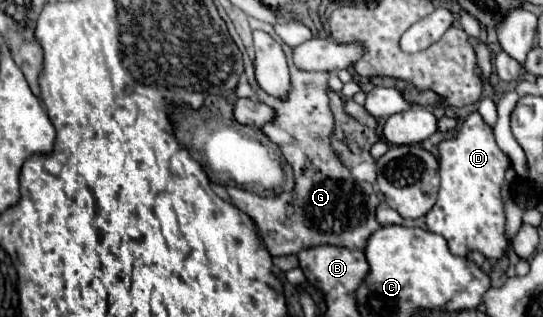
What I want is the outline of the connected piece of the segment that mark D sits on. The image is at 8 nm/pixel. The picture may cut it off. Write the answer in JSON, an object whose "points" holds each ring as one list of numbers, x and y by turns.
{"points":[[475,110,453,138,439,144,439,196,435,206,427,212,427,228,447,238,449,250,455,256,467,256,469,250,479,250,489,260,501,260,509,250,505,236,505,202,501,188,505,186,505,172,511,166,509,156,497,146,493,128]]}

